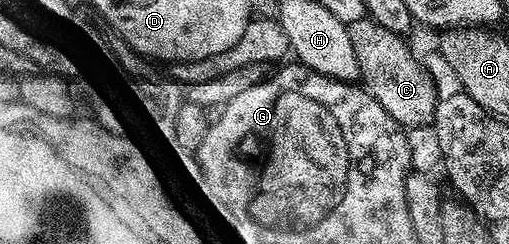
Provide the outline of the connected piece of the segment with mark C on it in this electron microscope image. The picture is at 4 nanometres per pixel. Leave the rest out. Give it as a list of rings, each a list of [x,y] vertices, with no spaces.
[[[366,17],[347,24],[349,41],[357,57],[359,79],[375,100],[399,122],[400,127],[412,129],[434,124],[440,97],[434,79],[419,55],[411,52],[404,36],[385,29],[373,18]]]

